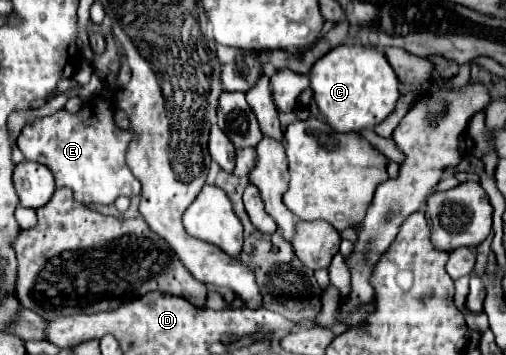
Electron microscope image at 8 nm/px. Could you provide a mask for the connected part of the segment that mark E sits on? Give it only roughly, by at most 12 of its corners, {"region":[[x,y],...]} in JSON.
{"region":[[113,100],[61,108],[19,136],[25,160],[85,206],[141,184]]}

